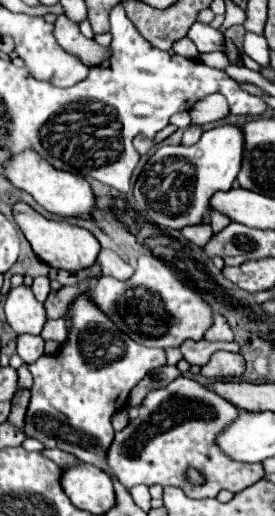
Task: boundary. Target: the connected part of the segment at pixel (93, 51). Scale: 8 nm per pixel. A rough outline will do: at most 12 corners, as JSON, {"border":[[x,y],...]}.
{"border":[[59,16],[57,42],[85,66],[111,58],[111,48],[79,36],[73,22]]}

